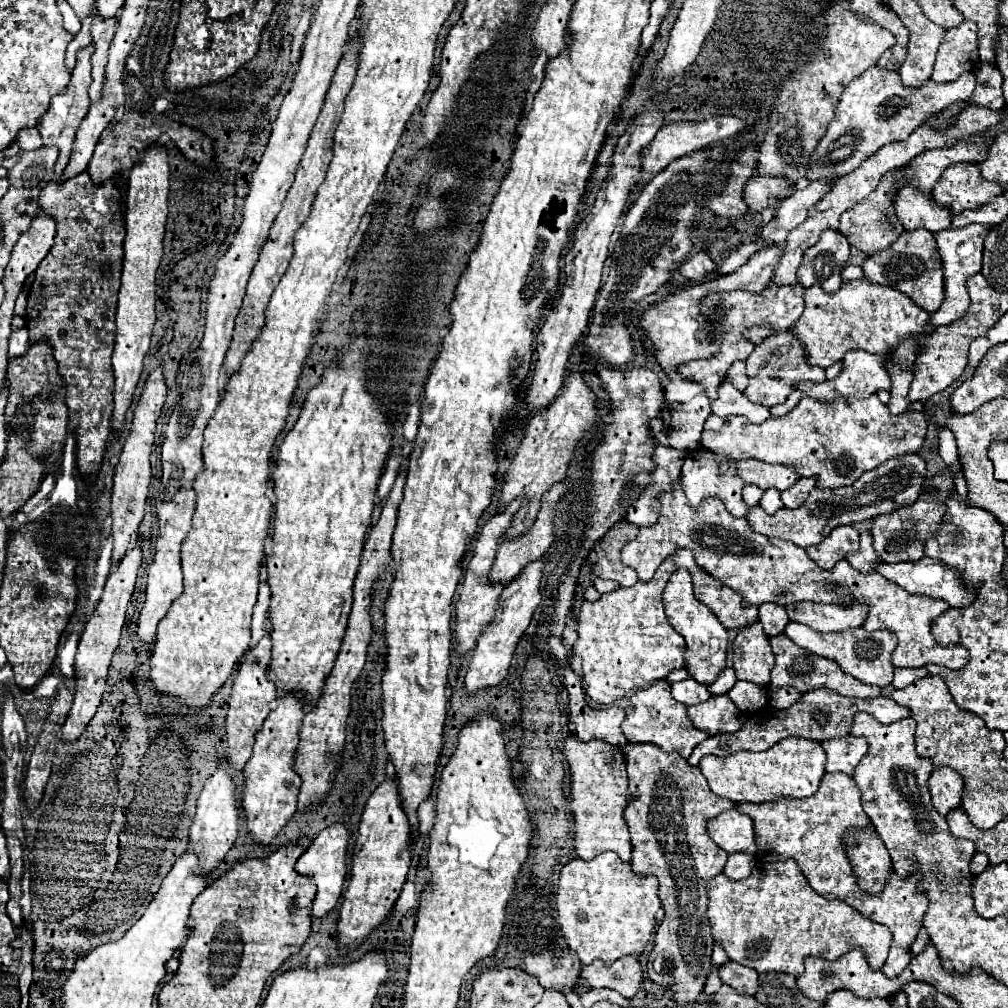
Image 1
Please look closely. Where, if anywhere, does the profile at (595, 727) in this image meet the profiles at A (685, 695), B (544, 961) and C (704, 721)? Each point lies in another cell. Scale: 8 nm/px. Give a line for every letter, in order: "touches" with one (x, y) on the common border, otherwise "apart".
A: apart
B: apart
C: apart

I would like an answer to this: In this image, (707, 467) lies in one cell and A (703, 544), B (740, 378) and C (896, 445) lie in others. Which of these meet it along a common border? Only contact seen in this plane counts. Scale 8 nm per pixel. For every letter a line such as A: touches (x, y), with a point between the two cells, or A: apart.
A: touches (708, 498)
B: apart
C: touches (711, 451)

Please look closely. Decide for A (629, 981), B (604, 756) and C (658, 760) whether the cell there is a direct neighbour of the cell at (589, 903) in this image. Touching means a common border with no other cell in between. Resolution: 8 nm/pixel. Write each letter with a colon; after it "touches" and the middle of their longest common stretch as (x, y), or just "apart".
A: touches (611, 963)
B: touches (604, 852)
C: touches (648, 875)

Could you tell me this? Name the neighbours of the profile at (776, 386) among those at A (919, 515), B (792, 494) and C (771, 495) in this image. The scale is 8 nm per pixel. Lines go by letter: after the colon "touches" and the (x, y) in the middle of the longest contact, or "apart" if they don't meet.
A: apart
B: apart
C: apart

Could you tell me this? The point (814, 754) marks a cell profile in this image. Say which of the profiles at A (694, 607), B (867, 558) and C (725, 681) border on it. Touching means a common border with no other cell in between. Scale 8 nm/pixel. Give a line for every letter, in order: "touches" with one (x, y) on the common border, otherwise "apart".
A: apart
B: apart
C: apart

